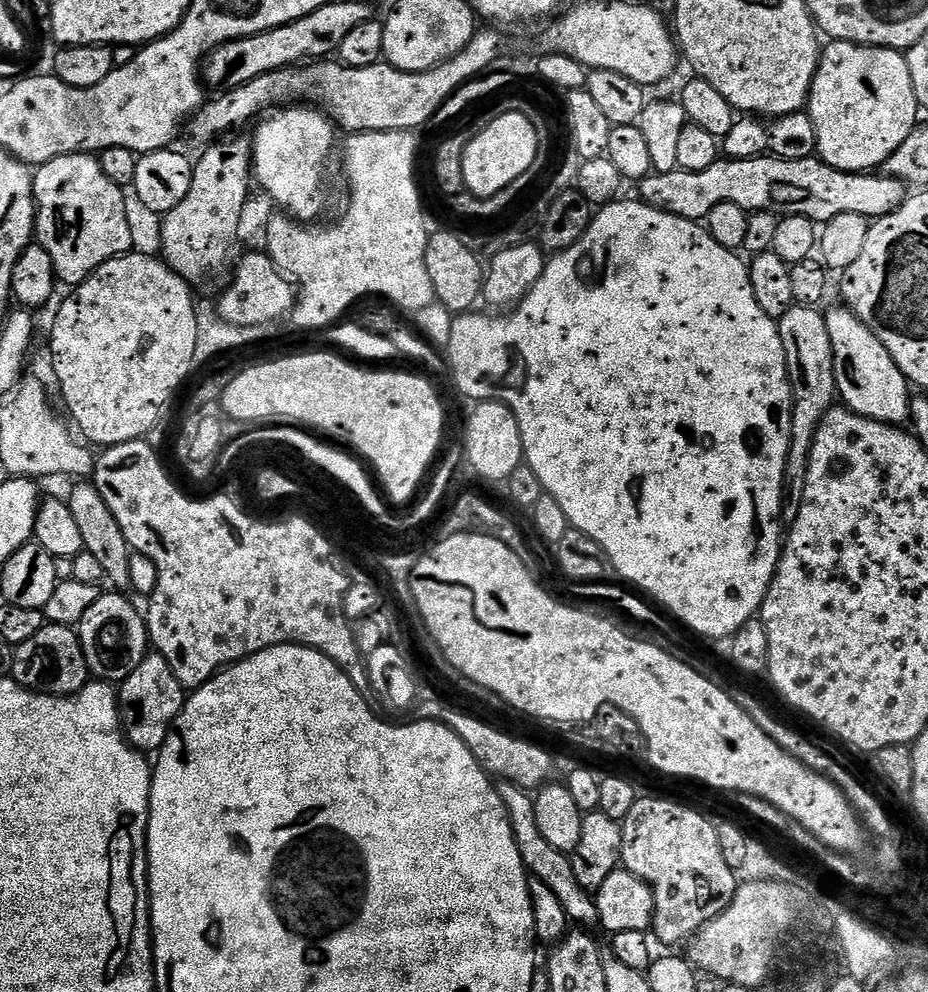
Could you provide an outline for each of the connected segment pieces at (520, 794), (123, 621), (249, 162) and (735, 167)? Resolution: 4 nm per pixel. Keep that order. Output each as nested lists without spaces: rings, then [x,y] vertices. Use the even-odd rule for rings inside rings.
[[[507,782],[501,783],[498,791],[508,811],[514,842],[518,846],[518,854],[522,854],[524,867],[533,877],[541,879],[547,886],[550,886],[555,897],[562,904],[567,919],[573,925],[583,926],[588,930],[592,930],[592,927],[595,929],[599,925],[600,915],[596,909],[593,893],[588,892],[582,886],[578,886],[578,878],[574,878],[571,855],[567,852],[554,850],[554,846],[550,846],[550,842],[546,842],[546,837],[538,831],[538,821],[534,818],[533,793],[527,788],[519,788]]]
[[[116,590],[105,591],[98,602],[82,614],[78,625],[80,645],[86,654],[89,673],[100,682],[125,680],[138,670],[138,662],[142,662],[150,652],[145,613],[141,609],[139,612],[124,596],[127,595]]]
[[[240,136],[237,140],[229,139],[227,142],[213,142],[203,149],[204,152],[200,156],[200,161],[197,159],[195,161],[192,170],[192,181],[190,182],[190,194],[186,194],[186,198],[182,202],[178,202],[178,206],[174,210],[163,213],[162,219],[164,220],[160,224],[160,248],[159,251],[162,253],[162,259],[165,264],[170,265],[176,273],[186,281],[193,289],[199,290],[199,288],[212,288],[215,284],[223,285],[225,281],[229,279],[230,276],[230,264],[228,268],[228,259],[232,255],[235,257],[236,243],[240,240],[240,223],[244,220],[244,207],[248,204],[248,191],[252,188],[252,168],[254,172],[254,144],[251,139],[247,140],[246,137]]]
[[[771,154],[755,156],[745,160],[729,160],[721,158],[714,166],[706,166],[701,172],[653,172],[646,179],[639,181],[639,199],[663,212],[672,212],[687,220],[703,221],[722,202],[734,202],[734,206],[742,206],[749,214],[754,212],[775,212],[784,216],[805,216],[823,226],[830,218],[838,218],[838,214],[862,214],[869,218],[879,218],[898,210],[908,199],[909,189],[900,180],[895,180],[887,174],[869,174],[866,172],[839,172],[816,156],[798,158],[797,160],[782,160]]]

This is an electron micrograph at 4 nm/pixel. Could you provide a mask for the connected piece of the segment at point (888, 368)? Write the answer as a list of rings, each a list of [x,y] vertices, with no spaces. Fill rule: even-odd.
[[[846,306],[827,309],[826,330],[830,330],[830,346],[834,350],[836,390],[843,407],[883,424],[903,425],[908,420],[910,385],[894,362],[890,350],[878,342],[874,330],[866,326]]]

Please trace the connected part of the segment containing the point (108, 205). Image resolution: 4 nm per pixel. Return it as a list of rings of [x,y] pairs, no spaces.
[[[92,154],[59,156],[35,169],[32,192],[36,195],[35,239],[50,254],[54,262],[57,281],[61,285],[81,284],[90,273],[98,270],[107,260],[133,251],[132,224],[128,221],[128,204],[124,201],[125,189],[119,188],[106,174],[102,174],[99,159]]]

